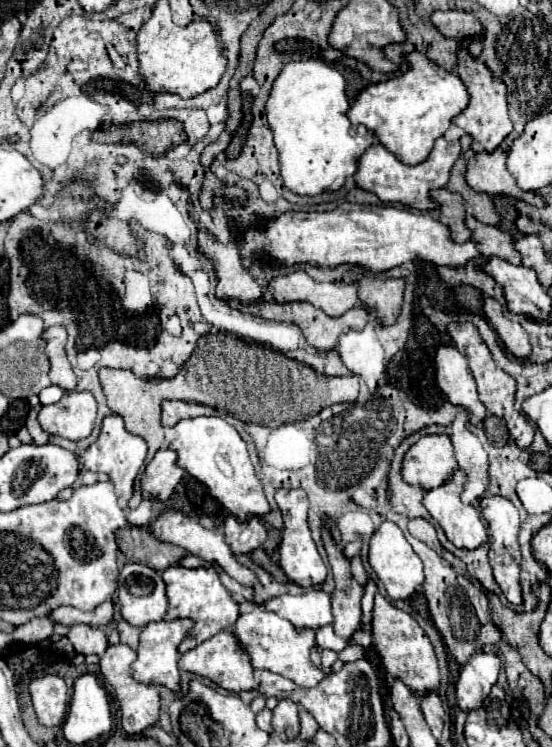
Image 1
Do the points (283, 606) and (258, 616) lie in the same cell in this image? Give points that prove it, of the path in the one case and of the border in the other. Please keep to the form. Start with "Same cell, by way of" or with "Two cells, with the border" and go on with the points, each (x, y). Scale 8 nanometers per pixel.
Two cells, with the border (263, 604), (265, 609), (277, 613), (279, 617), (293, 624), (295, 629), (315, 630)

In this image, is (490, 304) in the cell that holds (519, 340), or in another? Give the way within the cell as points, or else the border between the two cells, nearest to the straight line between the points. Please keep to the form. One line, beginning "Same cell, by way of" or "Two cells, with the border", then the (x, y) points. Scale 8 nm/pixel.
Same cell, by way of (501, 323)

